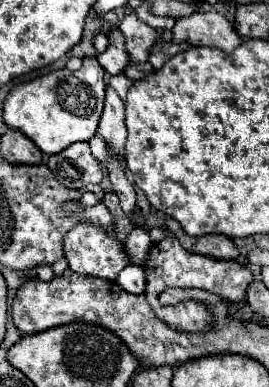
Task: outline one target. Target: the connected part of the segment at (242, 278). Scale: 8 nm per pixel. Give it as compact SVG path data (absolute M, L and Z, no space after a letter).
M165 237L159 245L151 245L149 257L145 261L145 278L145 296L151 307L160 305L158 296L167 287L197 287L223 295L227 301L241 301L245 297L247 285L253 281L251 271L237 261L215 261L211 257L189 253L175 237Z

